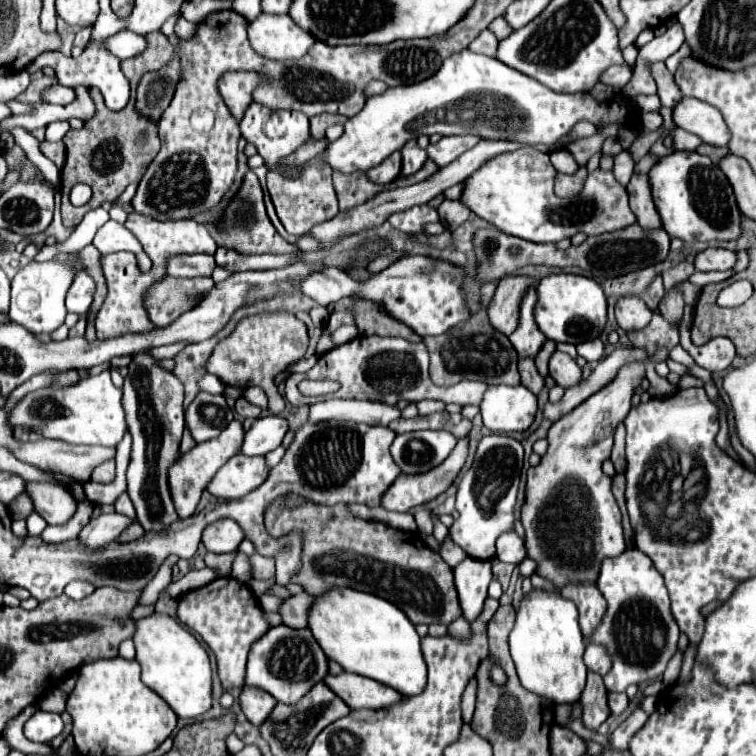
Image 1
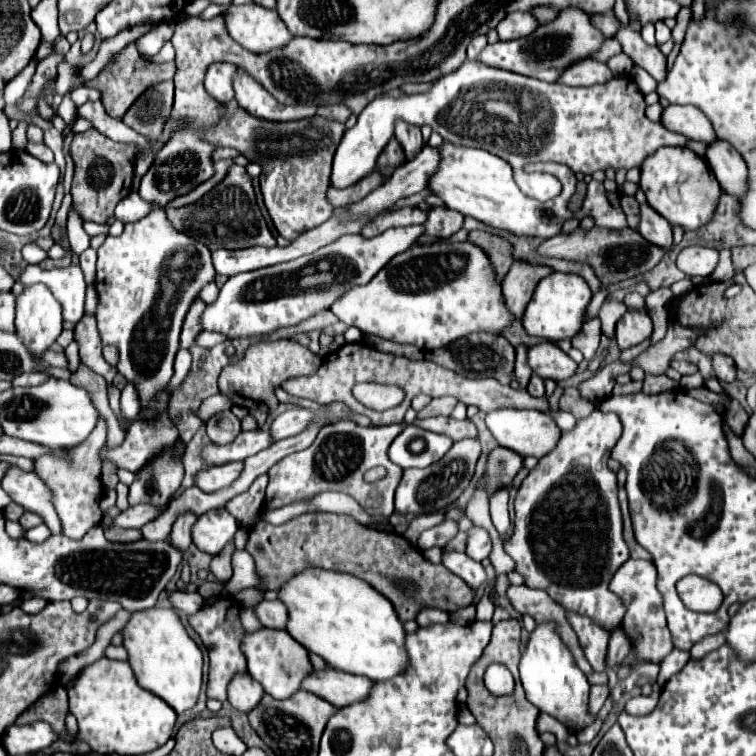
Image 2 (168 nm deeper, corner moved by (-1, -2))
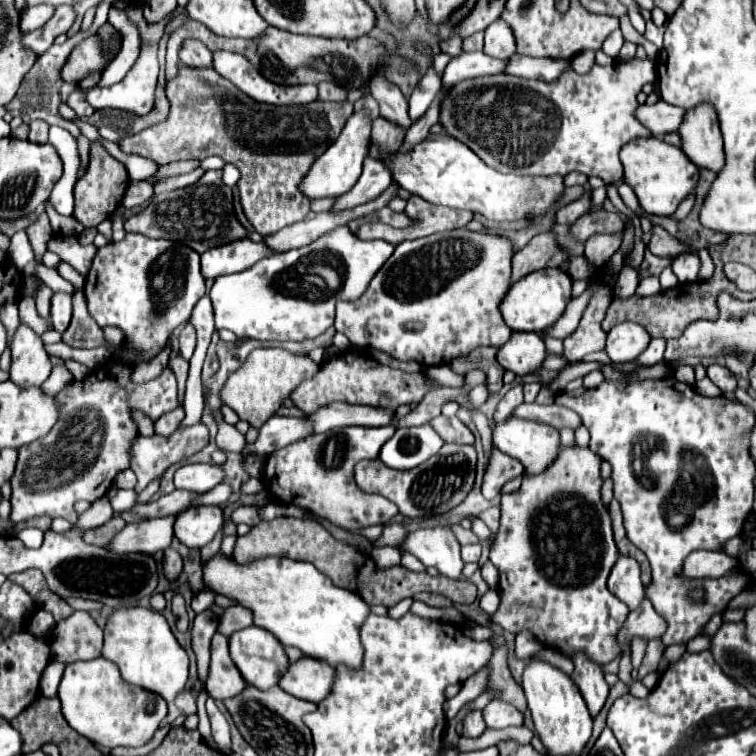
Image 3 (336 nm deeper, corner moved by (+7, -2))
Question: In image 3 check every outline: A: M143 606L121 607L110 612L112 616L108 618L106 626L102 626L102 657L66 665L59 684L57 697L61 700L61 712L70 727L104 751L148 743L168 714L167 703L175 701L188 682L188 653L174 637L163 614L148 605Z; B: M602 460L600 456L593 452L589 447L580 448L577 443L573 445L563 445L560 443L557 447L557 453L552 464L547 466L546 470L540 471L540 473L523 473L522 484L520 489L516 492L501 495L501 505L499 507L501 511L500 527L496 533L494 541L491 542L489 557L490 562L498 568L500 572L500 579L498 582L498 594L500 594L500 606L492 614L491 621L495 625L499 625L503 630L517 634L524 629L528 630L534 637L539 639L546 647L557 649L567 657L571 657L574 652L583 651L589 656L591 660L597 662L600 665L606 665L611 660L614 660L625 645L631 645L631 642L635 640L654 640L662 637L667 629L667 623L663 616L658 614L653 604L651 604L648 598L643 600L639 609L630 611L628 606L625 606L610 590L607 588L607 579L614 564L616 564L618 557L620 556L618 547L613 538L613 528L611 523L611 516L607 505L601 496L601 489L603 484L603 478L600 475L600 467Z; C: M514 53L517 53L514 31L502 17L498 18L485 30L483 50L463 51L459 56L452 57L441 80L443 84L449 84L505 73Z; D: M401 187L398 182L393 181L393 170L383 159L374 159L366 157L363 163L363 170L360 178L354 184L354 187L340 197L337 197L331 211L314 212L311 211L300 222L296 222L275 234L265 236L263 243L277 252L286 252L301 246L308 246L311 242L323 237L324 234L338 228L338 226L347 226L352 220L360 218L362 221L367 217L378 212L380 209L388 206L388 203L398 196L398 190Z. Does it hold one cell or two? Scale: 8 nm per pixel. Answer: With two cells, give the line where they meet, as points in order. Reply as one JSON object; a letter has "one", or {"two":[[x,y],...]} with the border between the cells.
{"A":{"two":[[102,657],[109,659],[126,681],[157,693],[166,703]]},"B":{"two":[[631,611],[616,631],[615,640],[621,649]]},"C":{"two":[[482,50],[494,57],[510,57]]},"D":{"two":[[393,181],[376,197],[360,205],[331,211]]}}

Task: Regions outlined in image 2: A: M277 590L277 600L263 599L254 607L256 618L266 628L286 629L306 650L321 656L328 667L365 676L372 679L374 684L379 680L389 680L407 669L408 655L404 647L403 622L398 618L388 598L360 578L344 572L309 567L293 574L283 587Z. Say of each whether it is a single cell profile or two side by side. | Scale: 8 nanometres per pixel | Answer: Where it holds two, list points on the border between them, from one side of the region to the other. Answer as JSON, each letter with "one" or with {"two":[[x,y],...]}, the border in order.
{"A":{"two":[[277,600],[279,599],[287,609],[286,628]]}}

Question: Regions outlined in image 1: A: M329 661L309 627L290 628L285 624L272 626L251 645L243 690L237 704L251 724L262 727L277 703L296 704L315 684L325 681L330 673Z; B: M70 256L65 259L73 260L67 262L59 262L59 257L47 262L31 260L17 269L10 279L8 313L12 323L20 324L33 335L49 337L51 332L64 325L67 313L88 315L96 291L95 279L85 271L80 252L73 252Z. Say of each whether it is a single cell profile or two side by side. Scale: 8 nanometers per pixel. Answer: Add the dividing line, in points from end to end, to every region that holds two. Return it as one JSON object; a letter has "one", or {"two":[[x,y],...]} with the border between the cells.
{"A":{"two":[[244,685],[259,687],[267,691],[278,702]]},"B":{"two":[[84,271],[81,270],[72,279],[66,291],[65,308],[68,312]]}}

